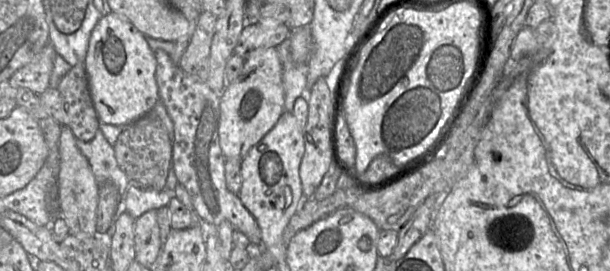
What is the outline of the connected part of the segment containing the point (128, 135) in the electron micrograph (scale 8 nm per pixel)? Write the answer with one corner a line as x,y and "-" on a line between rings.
142,117
126,125
114,145
115,157
129,181
137,181
157,191
166,189
172,162
172,141
160,120

